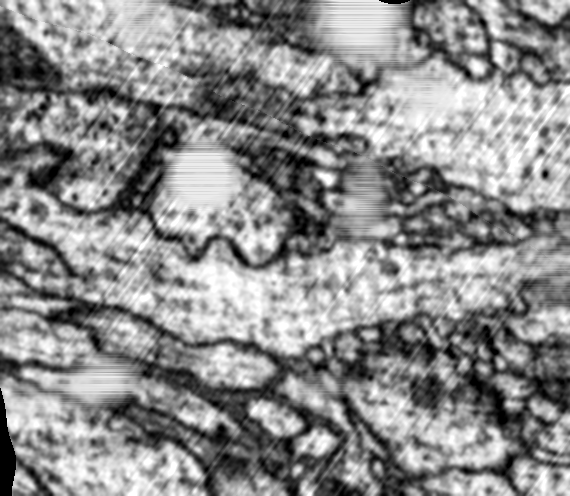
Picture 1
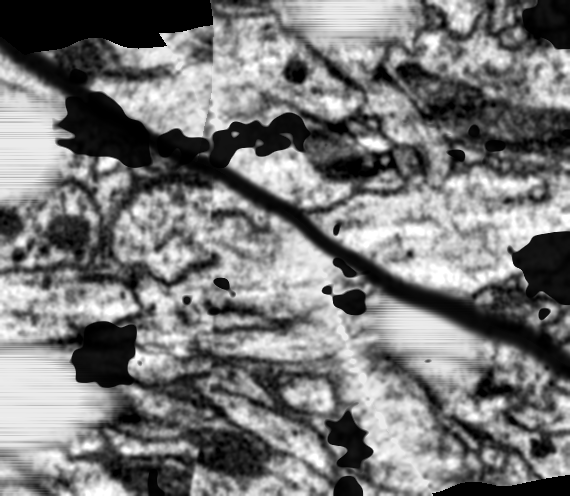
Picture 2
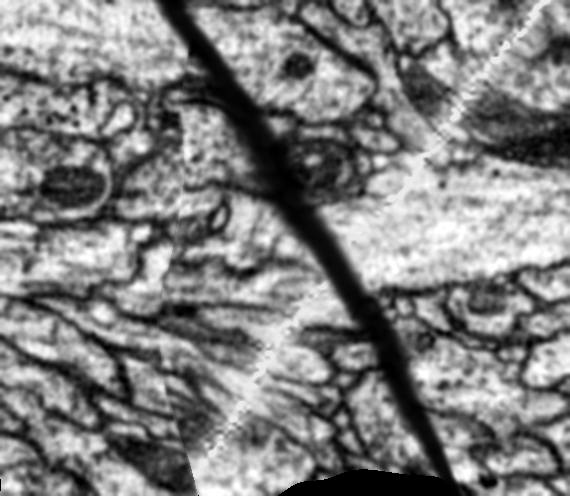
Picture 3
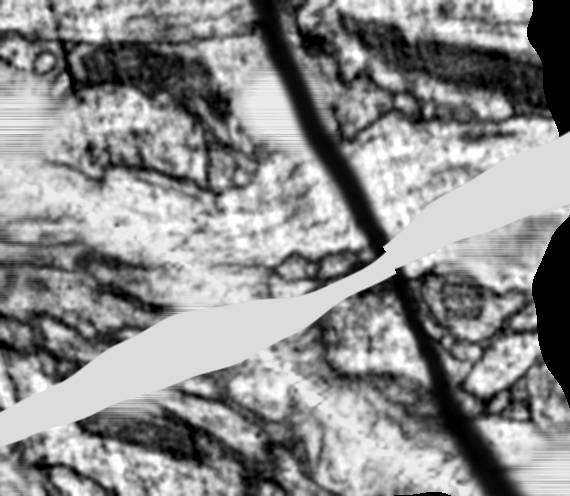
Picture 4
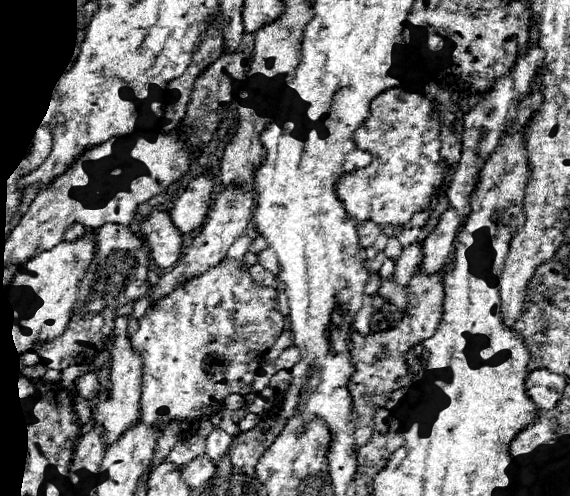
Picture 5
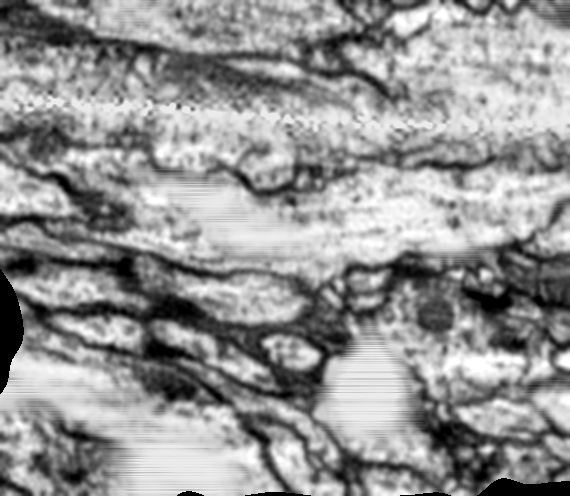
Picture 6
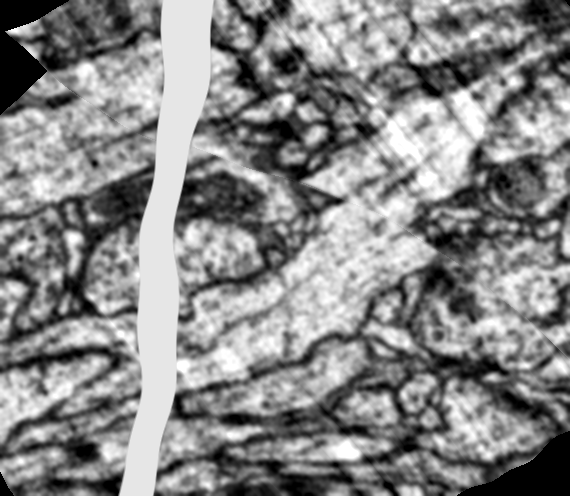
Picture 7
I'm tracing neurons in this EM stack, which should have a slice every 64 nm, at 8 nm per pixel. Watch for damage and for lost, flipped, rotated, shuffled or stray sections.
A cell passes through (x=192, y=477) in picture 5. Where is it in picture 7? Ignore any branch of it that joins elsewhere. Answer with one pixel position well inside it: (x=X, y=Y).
(x=544, y=229)

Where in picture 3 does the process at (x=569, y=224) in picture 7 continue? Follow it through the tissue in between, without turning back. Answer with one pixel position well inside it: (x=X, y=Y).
(x=567, y=355)

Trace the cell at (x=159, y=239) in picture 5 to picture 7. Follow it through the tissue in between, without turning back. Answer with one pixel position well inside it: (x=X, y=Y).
(x=413, y=396)

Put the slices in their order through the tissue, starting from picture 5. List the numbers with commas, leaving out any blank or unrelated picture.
5, 1, 6, 7, 4, 2, 3

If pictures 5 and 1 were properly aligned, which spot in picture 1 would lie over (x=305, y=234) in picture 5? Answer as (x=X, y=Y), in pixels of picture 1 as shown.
(x=296, y=302)

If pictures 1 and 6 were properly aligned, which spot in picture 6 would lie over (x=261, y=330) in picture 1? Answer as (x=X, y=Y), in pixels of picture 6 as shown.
(x=266, y=262)

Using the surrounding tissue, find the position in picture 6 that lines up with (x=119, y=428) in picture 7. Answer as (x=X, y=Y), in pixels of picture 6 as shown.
(x=109, y=272)

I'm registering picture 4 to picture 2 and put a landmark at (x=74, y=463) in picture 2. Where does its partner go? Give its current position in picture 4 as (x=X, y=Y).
(x=22, y=365)

